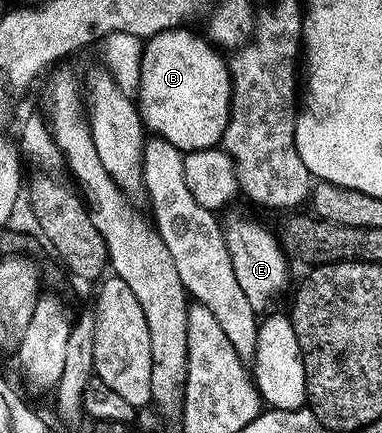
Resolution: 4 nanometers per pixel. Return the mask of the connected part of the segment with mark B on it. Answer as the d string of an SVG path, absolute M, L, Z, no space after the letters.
M190 27L169 29L149 38L142 46L140 79L136 90L136 104L142 124L155 138L162 138L181 150L183 154L201 149L215 148L226 130L228 116L228 65L205 36L196 34Z

